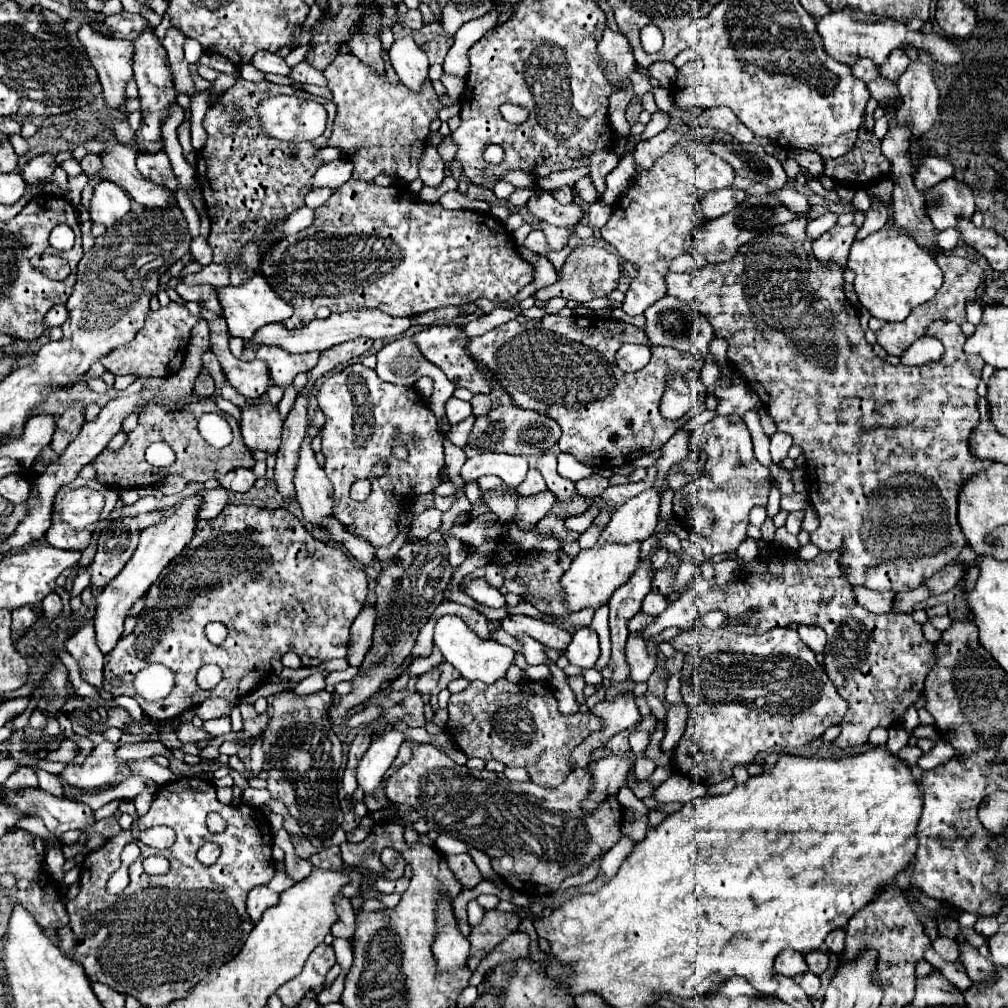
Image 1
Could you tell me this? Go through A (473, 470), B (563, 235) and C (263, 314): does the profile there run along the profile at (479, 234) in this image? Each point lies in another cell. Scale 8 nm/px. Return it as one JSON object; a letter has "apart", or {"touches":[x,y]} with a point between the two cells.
{"A":"apart","B":"apart","C":{"touches":[277,295]}}

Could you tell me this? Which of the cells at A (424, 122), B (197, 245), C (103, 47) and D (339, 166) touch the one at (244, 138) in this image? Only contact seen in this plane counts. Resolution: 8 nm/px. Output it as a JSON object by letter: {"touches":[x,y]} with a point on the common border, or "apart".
{"A":{"touches":[333,123]},"B":{"touches":[210,248]},"C":"apart","D":{"touches":[313,174]}}

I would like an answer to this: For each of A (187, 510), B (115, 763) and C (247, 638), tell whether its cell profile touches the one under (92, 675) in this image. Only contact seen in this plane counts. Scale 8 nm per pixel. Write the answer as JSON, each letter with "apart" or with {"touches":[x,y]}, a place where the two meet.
{"A":{"touches":[95,637]},"B":"apart","C":{"touches":[102,671]}}

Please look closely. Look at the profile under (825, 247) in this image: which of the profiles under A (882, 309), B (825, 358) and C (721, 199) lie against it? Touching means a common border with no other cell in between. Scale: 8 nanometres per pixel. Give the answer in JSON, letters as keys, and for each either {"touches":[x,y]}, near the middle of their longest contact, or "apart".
{"A":{"touches":[849,251]},"B":{"touches":[822,260]},"C":"apart"}

